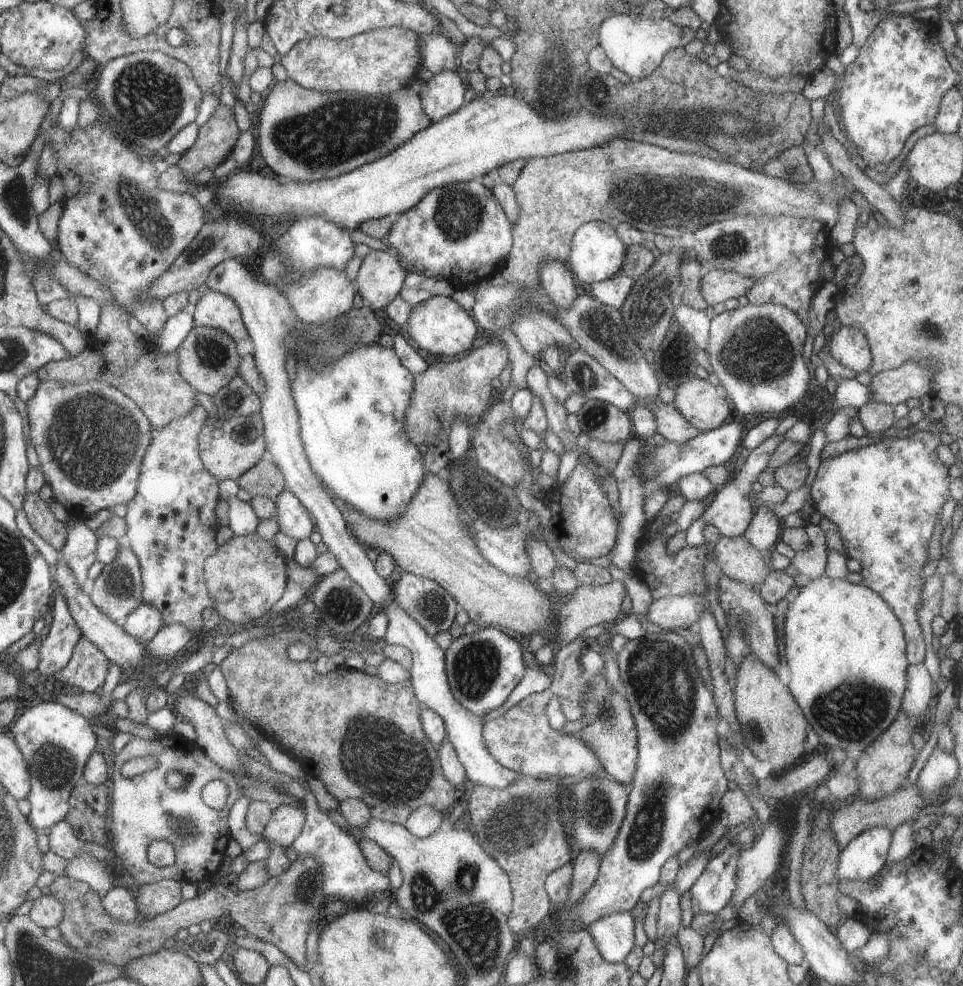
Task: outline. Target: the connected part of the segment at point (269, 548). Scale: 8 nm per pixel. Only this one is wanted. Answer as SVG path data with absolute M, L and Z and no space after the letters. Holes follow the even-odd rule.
M257 533L246 536L234 535L226 544L220 545L219 551L216 551L212 558L206 562L206 576L204 576L204 579L208 588L210 588L210 595L214 599L212 607L218 611L222 623L230 626L230 628L234 628L236 624L244 626L248 622L262 618L282 598L286 584L286 560L280 556L274 542L262 542ZM221 588L232 590L233 598L230 602L218 600L217 592Z

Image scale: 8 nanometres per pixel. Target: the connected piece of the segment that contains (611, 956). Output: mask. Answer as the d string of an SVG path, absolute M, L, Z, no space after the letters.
M634 912L610 913L586 928L599 953L611 963L622 963L634 949Z

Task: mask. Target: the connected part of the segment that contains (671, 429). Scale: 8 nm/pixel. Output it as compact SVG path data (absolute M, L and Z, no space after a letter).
M635 397L635 404L652 411L657 422L657 432L662 434L666 441L684 444L700 434L699 430L694 428L673 404L661 400L650 404L646 399L638 397Z

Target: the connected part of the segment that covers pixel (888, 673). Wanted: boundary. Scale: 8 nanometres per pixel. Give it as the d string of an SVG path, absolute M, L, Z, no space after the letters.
M825 574L816 580L800 582L790 600L784 624L784 654L790 673L787 687L822 744L857 756L896 720L901 709L909 665L901 622L873 590Z

